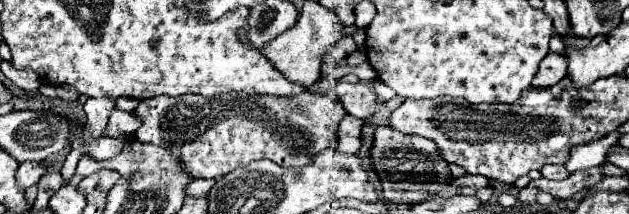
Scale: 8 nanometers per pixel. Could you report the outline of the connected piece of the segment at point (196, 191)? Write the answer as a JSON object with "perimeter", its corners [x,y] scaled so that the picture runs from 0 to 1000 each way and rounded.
{"perimeter":[[[310,832],[304,850],[304,869],[297,879],[297,907],[307,907],[307,916],[323,916],[335,888],[335,869],[342,860],[342,841],[323,841],[323,832]]]}

